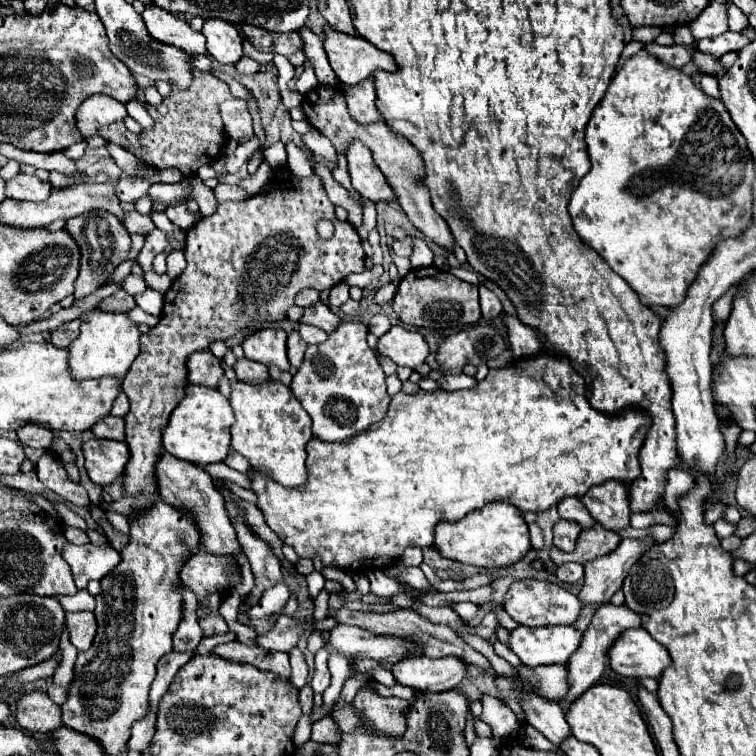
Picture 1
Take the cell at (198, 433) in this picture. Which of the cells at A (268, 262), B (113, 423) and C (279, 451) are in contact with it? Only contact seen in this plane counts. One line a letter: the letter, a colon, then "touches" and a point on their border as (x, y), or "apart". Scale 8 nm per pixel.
A: touches (170, 416)
B: apart
C: touches (232, 424)

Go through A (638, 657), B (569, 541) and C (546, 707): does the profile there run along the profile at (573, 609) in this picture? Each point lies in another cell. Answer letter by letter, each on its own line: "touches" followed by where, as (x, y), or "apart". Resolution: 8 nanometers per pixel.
A: apart
B: apart
C: apart

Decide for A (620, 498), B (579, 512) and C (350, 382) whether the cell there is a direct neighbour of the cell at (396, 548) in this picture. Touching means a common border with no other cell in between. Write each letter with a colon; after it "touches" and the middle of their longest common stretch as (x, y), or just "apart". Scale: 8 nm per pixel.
A: touches (603, 483)
B: touches (565, 497)
C: touches (357, 433)

